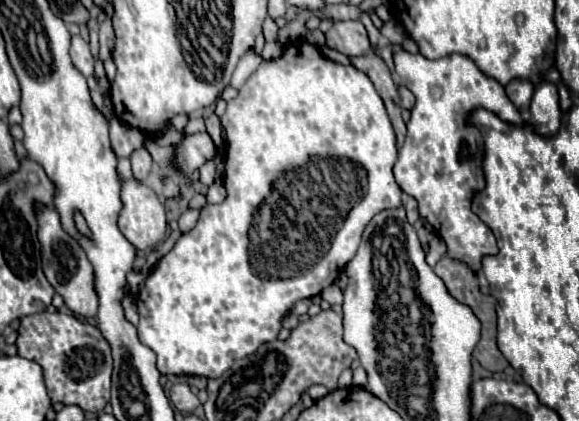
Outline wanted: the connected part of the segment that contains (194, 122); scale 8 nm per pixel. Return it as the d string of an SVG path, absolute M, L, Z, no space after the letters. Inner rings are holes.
M190 115L190 119L188 119L188 131L184 131L182 137L192 135L192 133L198 133L198 131L204 131L204 129L206 129L204 117L202 115Z

